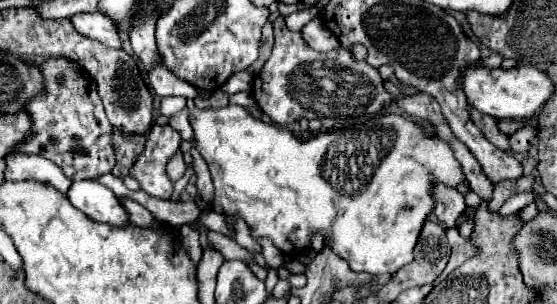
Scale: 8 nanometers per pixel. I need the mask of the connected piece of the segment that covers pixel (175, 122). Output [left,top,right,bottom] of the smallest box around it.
[168,107,193,141]

